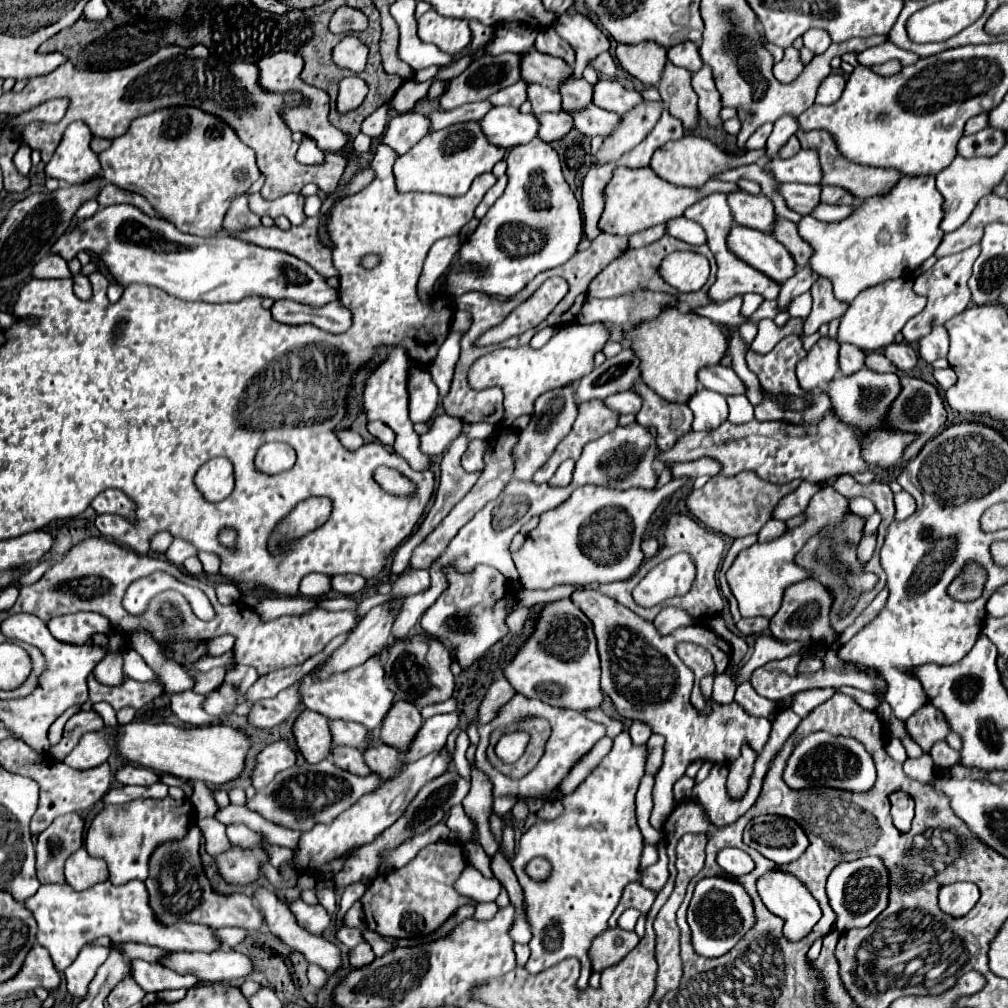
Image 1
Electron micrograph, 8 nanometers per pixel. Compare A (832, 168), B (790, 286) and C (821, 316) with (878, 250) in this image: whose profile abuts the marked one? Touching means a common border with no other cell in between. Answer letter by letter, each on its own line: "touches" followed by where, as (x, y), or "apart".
A: touches (882, 193)
B: touches (813, 270)
C: touches (833, 289)

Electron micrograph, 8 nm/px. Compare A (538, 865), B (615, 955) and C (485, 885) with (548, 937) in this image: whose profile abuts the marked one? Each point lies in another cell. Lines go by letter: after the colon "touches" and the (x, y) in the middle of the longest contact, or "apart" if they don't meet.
A: touches (533, 878)
B: touches (590, 947)
C: apart

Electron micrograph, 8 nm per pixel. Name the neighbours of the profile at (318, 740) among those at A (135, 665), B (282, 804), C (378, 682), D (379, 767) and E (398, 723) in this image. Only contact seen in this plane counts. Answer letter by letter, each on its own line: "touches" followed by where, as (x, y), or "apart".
A: apart
B: touches (318, 761)
C: touches (318, 712)
D: apart
E: apart

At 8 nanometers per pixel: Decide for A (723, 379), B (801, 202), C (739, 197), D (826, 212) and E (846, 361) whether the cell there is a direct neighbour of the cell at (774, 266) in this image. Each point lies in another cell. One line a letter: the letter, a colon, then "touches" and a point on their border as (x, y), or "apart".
A: apart
B: apart
C: touches (752, 228)
D: apart
E: apart

